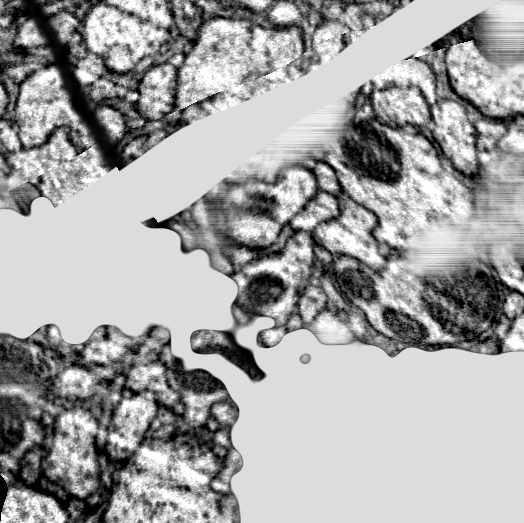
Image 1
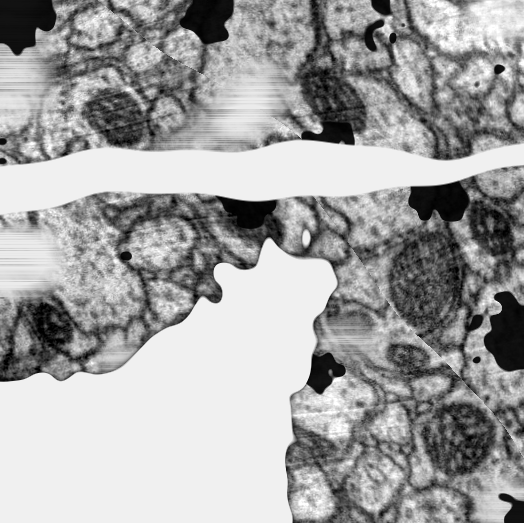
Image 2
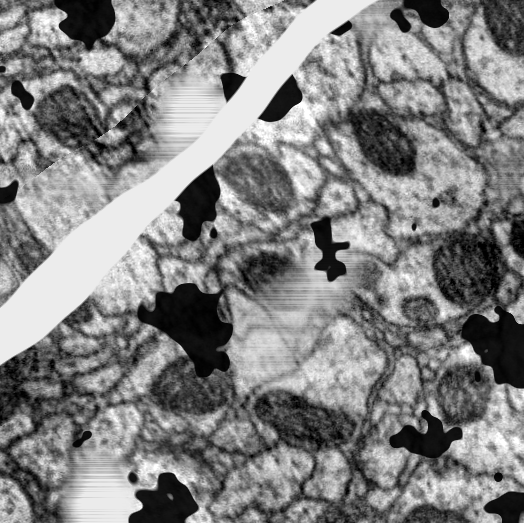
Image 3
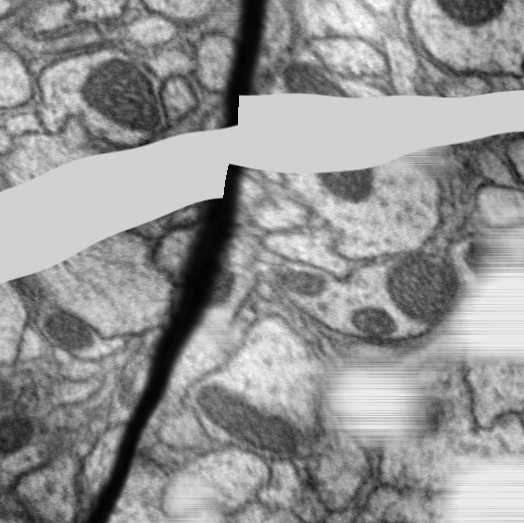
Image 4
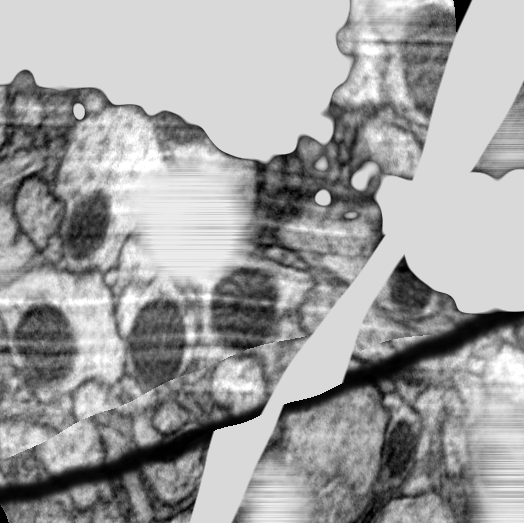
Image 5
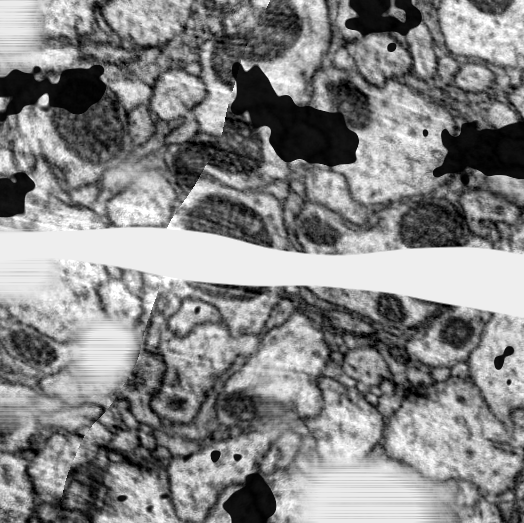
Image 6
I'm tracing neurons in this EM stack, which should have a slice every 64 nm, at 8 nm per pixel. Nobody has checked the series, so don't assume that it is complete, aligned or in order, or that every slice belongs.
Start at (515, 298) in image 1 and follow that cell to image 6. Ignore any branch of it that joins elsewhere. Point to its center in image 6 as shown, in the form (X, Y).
(453, 335)

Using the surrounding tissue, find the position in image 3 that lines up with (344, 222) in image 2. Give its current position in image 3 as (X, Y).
(389, 213)

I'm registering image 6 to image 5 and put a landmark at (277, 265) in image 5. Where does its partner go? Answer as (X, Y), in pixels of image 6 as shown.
(272, 306)

